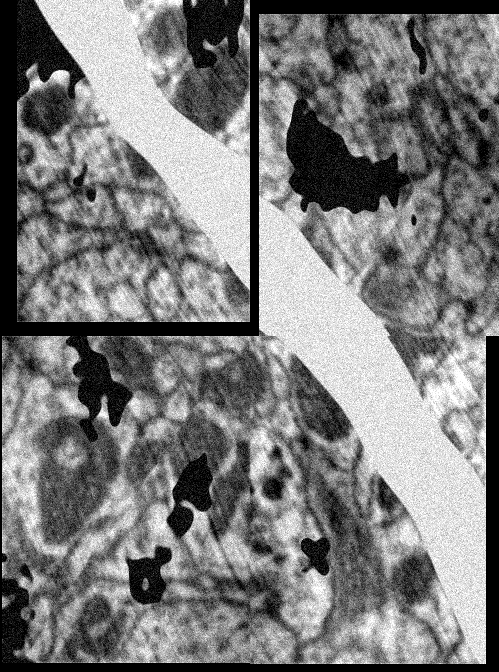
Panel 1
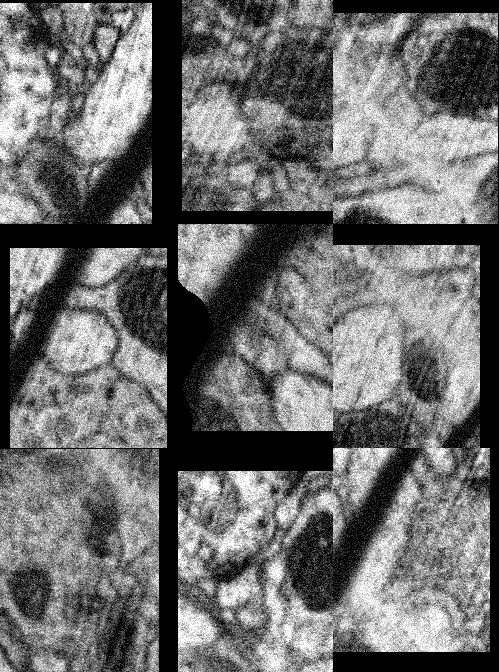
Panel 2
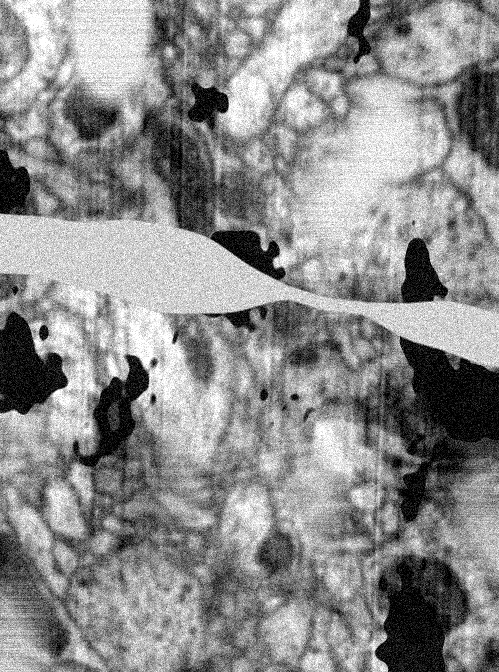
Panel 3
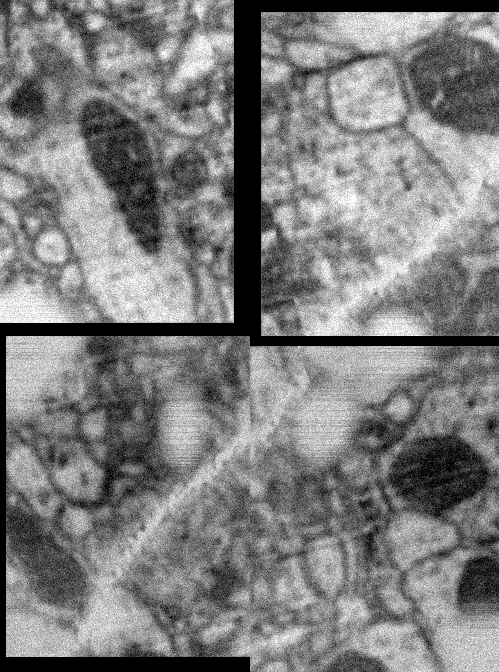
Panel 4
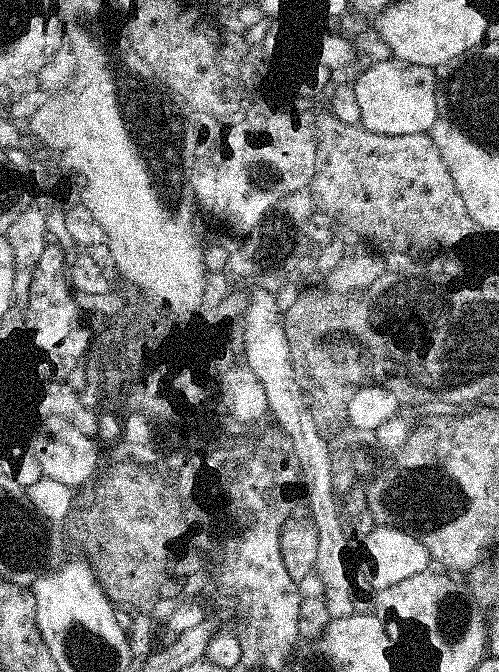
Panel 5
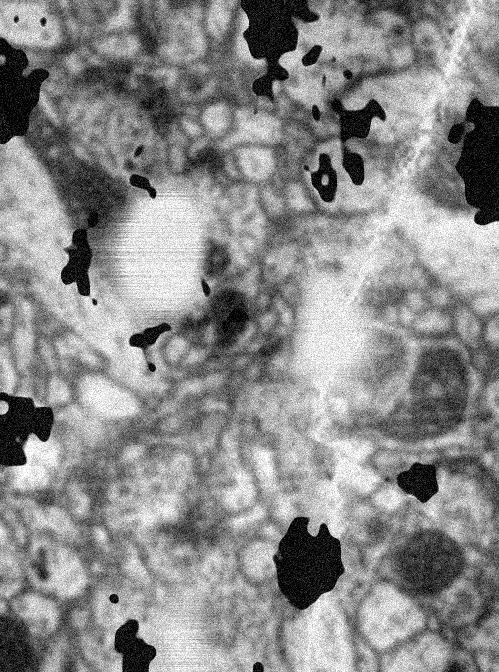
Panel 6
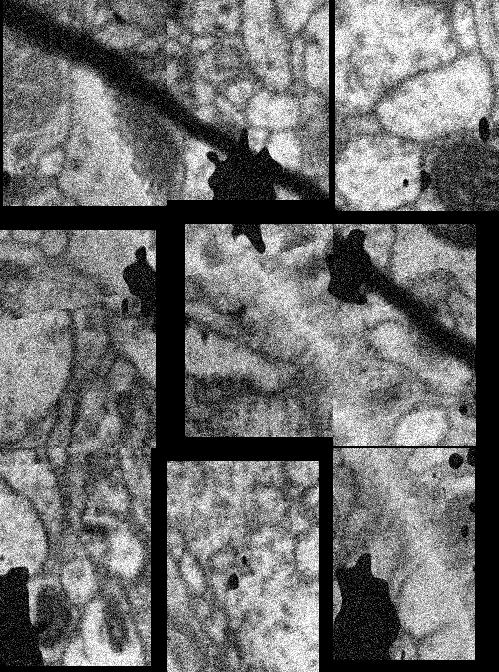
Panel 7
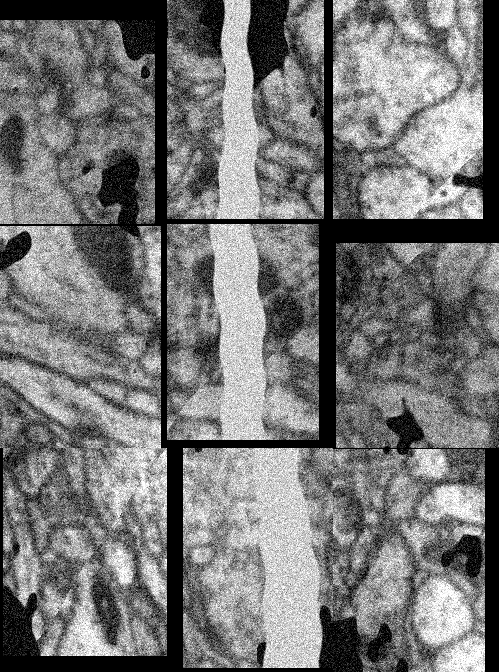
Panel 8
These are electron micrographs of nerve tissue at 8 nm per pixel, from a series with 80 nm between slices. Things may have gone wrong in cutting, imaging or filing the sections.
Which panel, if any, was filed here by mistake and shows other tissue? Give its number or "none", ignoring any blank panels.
1

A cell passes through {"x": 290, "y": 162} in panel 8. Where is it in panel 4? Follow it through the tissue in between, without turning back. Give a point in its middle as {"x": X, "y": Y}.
{"x": 308, "y": 55}

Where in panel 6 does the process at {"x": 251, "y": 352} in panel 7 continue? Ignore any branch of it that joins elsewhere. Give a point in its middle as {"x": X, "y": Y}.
{"x": 107, "y": 400}

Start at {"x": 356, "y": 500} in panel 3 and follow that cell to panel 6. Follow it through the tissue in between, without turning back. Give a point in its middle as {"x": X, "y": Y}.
{"x": 350, "y": 450}

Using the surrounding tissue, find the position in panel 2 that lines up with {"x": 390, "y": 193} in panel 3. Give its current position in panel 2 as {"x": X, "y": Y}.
{"x": 64, "y": 377}

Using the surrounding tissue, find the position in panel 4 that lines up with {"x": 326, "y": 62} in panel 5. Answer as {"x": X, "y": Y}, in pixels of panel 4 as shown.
{"x": 298, "y": 62}

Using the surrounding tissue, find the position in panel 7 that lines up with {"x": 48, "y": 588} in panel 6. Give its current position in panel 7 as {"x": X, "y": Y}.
{"x": 101, "y": 556}

